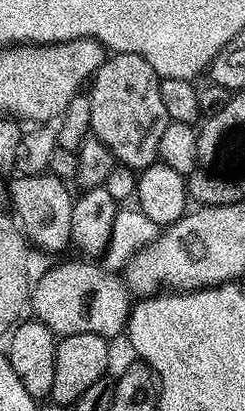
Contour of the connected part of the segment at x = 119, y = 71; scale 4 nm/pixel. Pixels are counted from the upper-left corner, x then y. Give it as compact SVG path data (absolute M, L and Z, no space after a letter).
M116 52L104 59L89 81L90 135L106 144L122 167L142 170L159 160L161 134L169 122L161 102L160 79L145 58Z

